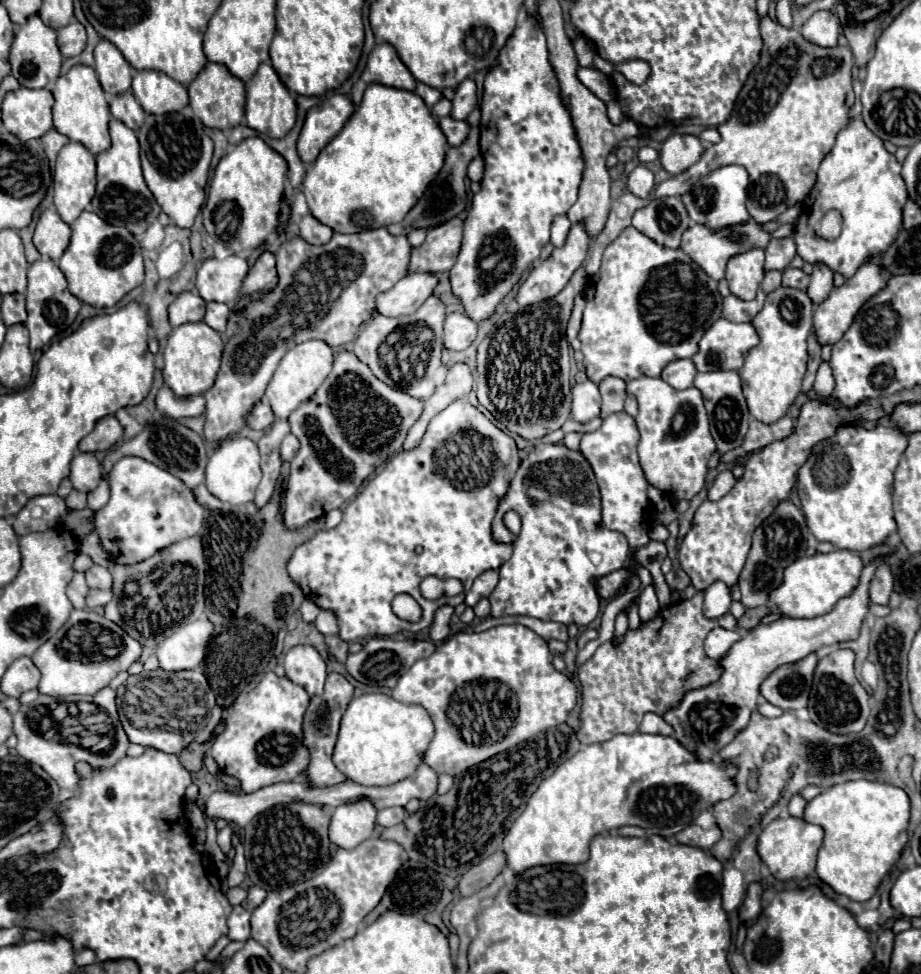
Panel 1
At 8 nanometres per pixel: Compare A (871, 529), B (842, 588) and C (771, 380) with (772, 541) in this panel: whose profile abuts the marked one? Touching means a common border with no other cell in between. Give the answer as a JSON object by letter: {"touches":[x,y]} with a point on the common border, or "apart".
{"A":{"touches":[804,518]},"B":{"touches":[782,576]},"C":"apart"}

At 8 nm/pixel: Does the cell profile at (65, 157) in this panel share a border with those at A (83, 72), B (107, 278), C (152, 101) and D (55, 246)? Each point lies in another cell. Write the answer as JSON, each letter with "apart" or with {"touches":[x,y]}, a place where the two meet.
{"A":{"touches":[83,145]},"B":{"touches":[78,215]},"C":"apart","D":{"touches":[59,215]}}

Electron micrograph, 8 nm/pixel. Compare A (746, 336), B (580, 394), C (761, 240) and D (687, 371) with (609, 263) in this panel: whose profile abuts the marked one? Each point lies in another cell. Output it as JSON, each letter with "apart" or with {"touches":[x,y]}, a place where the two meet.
{"A":{"touches":[703,335]},"B":{"touches":[592,381]},"C":{"touches":[697,264]},"D":{"touches":[671,362]}}

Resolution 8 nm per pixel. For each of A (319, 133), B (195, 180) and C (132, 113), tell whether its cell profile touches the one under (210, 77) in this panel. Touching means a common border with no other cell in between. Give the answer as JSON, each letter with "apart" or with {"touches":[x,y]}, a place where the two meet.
{"A":"apart","B":{"touches":[198,120]},"C":"apart"}

